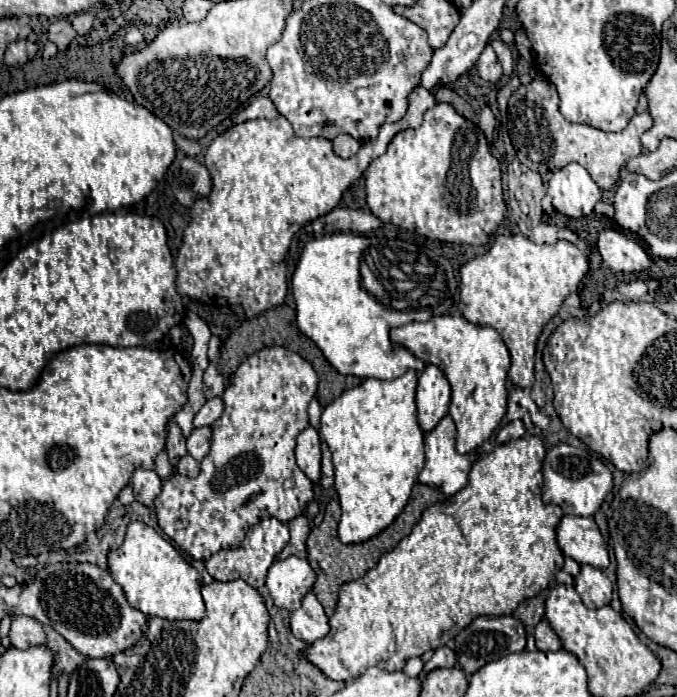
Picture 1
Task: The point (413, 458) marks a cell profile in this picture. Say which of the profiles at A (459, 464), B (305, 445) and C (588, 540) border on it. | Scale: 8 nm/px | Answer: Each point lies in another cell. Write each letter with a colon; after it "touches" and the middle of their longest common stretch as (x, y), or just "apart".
A: touches (424, 457)
B: touches (319, 434)
C: apart

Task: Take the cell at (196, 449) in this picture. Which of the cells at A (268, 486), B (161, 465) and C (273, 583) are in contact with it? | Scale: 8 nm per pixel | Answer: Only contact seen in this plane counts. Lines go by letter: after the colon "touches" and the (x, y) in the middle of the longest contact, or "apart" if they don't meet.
A: touches (210, 445)
B: apart
C: apart

